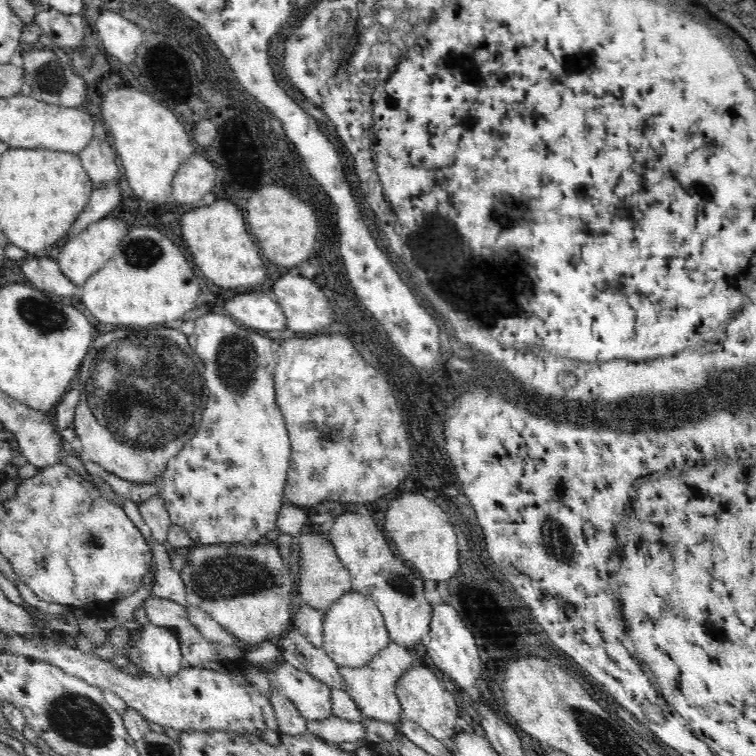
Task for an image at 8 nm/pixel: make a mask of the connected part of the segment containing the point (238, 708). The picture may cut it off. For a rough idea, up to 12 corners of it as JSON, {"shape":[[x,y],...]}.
{"shape":[[10,635],[38,656],[181,733],[282,735],[238,663],[153,675]]}

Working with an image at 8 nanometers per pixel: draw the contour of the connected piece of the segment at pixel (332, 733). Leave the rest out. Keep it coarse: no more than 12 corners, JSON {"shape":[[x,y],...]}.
{"shape":[[330,716],[307,731],[326,744],[366,737],[368,722]]}

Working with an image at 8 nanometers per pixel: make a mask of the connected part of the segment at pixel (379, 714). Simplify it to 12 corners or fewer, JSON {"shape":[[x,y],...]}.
{"shape":[[390,640],[369,665],[341,667],[365,718],[398,725],[396,694],[421,664]]}

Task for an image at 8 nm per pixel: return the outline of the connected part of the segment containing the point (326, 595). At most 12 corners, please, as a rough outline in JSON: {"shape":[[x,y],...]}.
{"shape":[[324,534],[300,536],[299,597],[327,611],[352,576]]}

